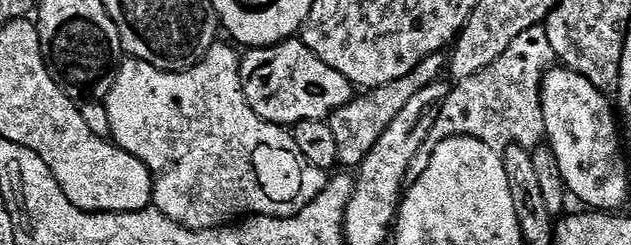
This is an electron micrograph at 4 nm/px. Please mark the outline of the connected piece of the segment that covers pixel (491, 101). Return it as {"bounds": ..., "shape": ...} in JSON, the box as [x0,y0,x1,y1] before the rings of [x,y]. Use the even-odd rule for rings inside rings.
{"bounds":[437,26,556,150],"shape":[[[536,26],[517,34],[511,39],[507,48],[498,58],[485,66],[480,72],[472,76],[464,76],[454,85],[459,94],[471,92],[469,100],[465,96],[455,98],[444,97],[442,104],[445,110],[438,110],[437,120],[440,125],[459,124],[459,136],[472,136],[475,140],[492,142],[491,140],[503,140],[502,142],[514,142],[522,148],[533,150],[540,142],[544,141],[544,118],[540,110],[538,93],[527,85],[538,72],[544,72],[556,63],[553,48],[549,46],[549,38],[544,27]],[[449,99],[451,102],[449,102]],[[467,104],[477,106],[479,114],[491,112],[491,120],[463,120],[459,118],[459,108],[465,108]],[[453,120],[453,122],[449,122]]]}

